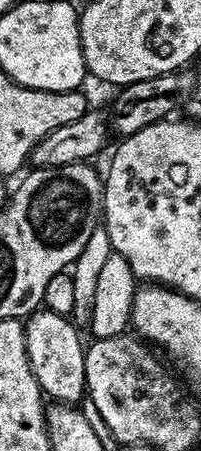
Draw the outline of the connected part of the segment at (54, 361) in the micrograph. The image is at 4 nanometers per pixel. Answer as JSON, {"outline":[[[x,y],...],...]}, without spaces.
{"outline":[[[38,308],[29,314],[24,322],[26,354],[30,360],[30,368],[34,372],[34,380],[38,380],[41,391],[56,404],[79,403],[79,398],[85,397],[88,388],[84,359],[86,342],[80,339],[72,320],[69,315]]]}

